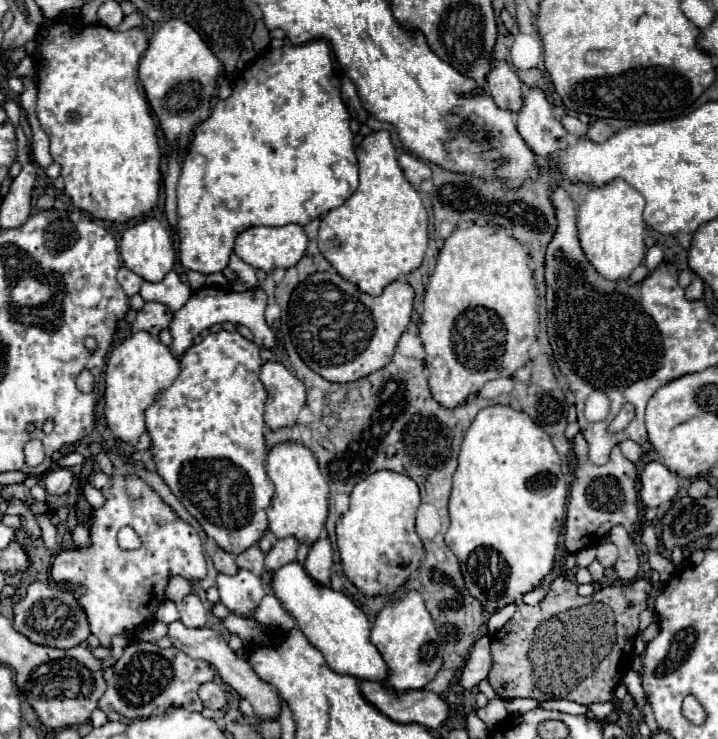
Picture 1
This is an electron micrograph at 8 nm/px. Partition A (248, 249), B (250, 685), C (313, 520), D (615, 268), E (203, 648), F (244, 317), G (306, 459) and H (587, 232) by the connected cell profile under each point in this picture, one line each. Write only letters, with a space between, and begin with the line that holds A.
A
B E
C G
D H
F

